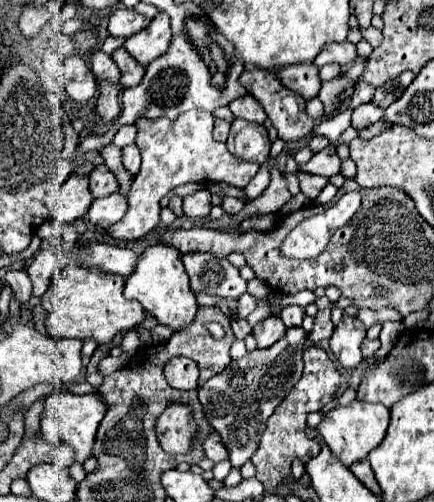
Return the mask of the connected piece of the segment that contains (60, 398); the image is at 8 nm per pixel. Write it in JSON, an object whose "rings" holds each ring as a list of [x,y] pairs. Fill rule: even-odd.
{"rings":[[[71,391],[55,393],[47,397],[47,407],[41,417],[41,435],[47,443],[67,443],[75,451],[75,461],[83,463],[85,459],[91,457],[91,447],[95,441],[95,431],[99,427],[99,421],[103,419],[103,401],[99,393],[93,395],[77,395]]]}

